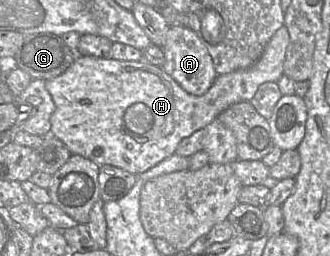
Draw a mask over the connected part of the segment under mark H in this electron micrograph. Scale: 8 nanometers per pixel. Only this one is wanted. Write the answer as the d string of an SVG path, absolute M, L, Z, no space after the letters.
M285 25L280 27L272 36L267 46L265 47L262 55L258 61L249 68L237 70L231 73L218 75L209 88L209 90L200 96L192 95L186 92L170 75L168 75L162 67L154 66L150 63L141 61L121 61L112 58L97 58L93 56L77 56L70 67L62 73L60 76L47 80L45 82L46 89L52 96L55 104L55 111L53 112L50 123L51 123L51 134L61 140L69 149L71 154L81 155L91 161L97 163L99 166L102 165L113 165L122 168L135 175L141 174L164 159L173 155L180 141L199 129L205 128L213 120L217 119L218 116L226 110L228 107L235 103L248 101L250 102L255 95L258 87L265 82L276 82L284 74L284 62L286 58L286 49L289 44L289 33Z

